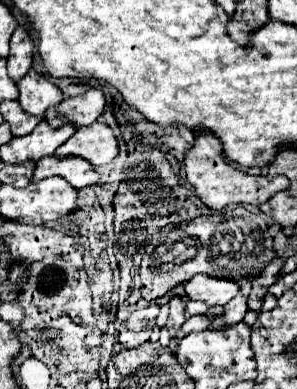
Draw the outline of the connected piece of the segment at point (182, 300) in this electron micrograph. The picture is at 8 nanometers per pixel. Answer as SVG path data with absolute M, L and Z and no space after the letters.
M172 296L170 302L170 318L168 318L168 328L172 332L178 332L178 328L184 324L186 320L186 296Z

